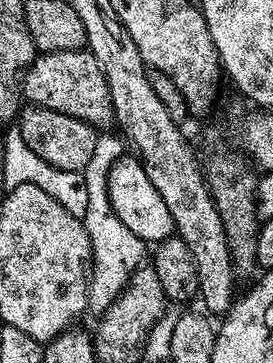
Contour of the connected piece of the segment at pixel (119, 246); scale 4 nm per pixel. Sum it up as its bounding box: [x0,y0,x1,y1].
[82,133,146,313]

